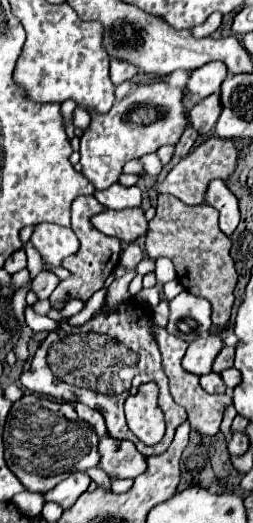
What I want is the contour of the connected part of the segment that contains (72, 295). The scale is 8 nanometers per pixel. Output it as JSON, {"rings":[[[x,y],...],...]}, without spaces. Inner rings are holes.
{"rings":[[[79,196],[75,198],[73,206],[71,206],[71,228],[73,232],[79,236],[79,252],[73,254],[73,256],[67,256],[61,266],[67,268],[71,272],[71,276],[67,280],[61,280],[59,286],[53,290],[51,294],[51,306],[55,310],[63,310],[65,304],[69,300],[83,300],[87,302],[97,290],[101,290],[105,286],[105,280],[107,276],[115,270],[117,266],[117,258],[121,254],[121,242],[119,238],[111,238],[111,236],[105,236],[101,234],[93,224],[91,224],[91,216],[101,212],[103,206],[93,198],[93,196]]]}

